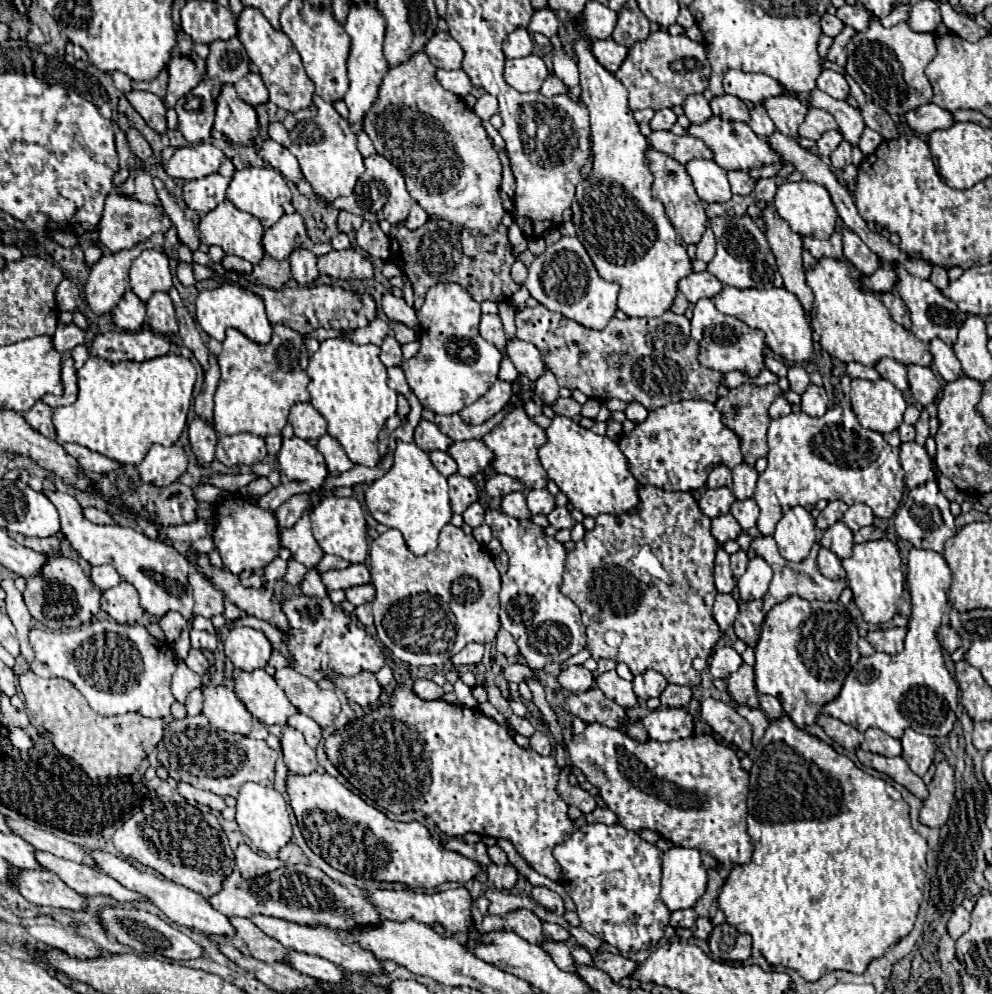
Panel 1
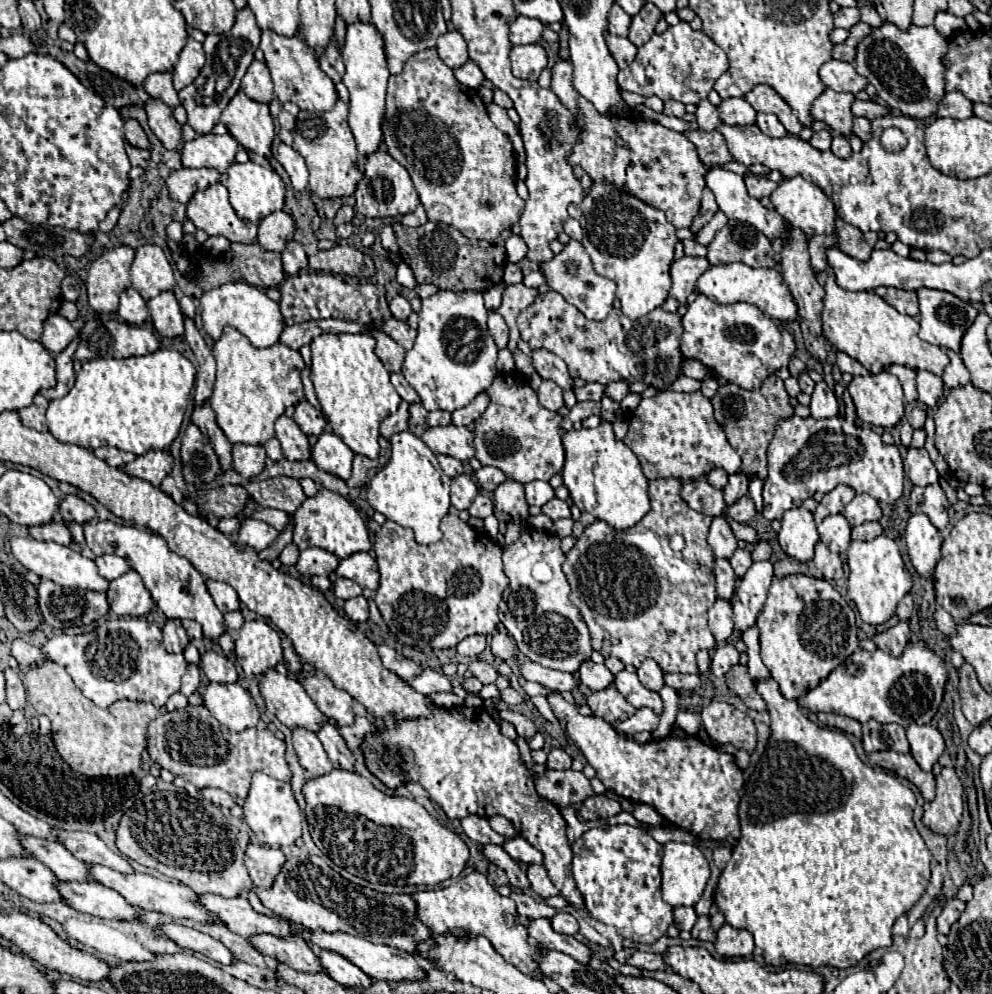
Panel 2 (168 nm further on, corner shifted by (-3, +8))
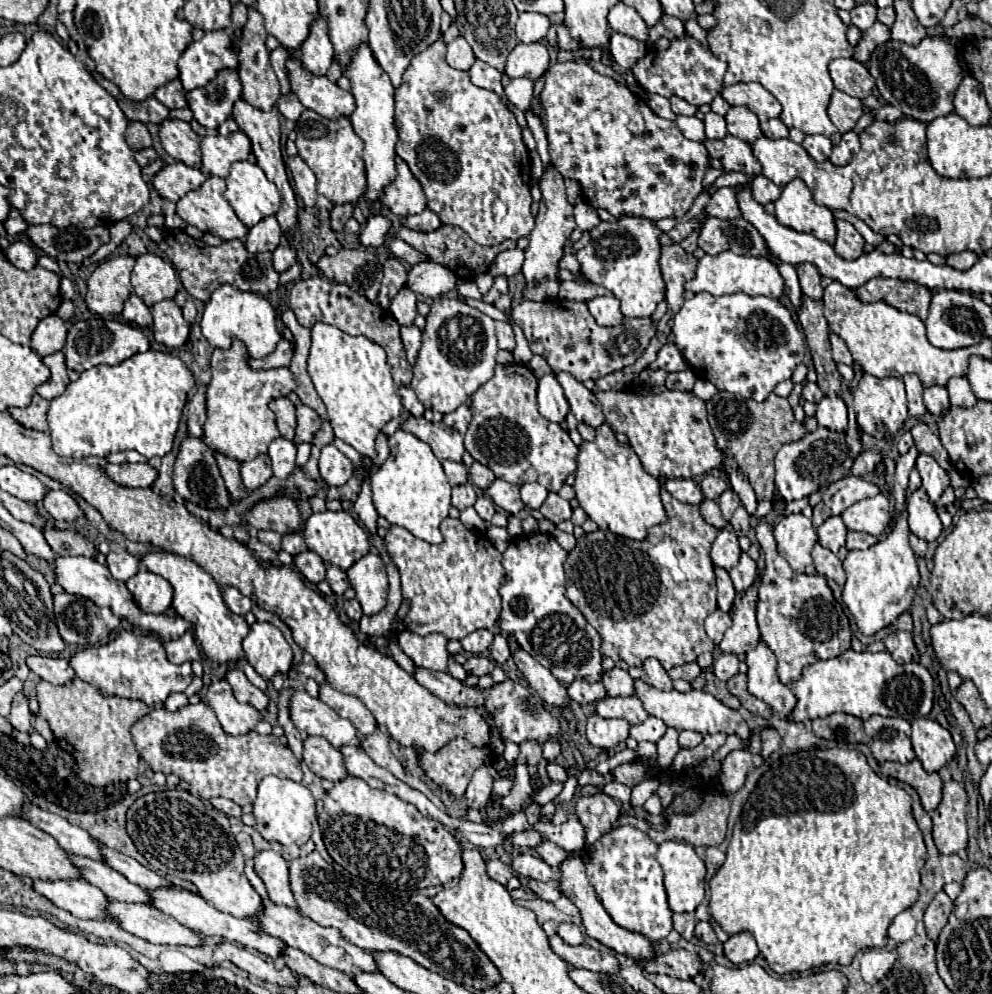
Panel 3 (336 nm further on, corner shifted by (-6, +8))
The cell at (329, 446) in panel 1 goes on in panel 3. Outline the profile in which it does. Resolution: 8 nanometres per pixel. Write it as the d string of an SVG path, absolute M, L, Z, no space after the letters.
M328 444L320 454L320 474L328 486L342 486L352 478L354 470L342 452L336 446Z

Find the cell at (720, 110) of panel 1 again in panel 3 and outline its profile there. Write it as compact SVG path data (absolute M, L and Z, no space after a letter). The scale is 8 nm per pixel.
M732 106L726 114L726 124L728 124L728 134L732 134L748 144L752 144L756 138L762 136L756 114L744 106Z

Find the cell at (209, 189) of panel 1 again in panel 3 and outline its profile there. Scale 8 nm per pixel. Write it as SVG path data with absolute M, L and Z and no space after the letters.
M174 162L156 172L156 176L152 178L152 186L162 198L178 202L186 192L196 190L206 178L208 176L202 170L196 170L182 162Z

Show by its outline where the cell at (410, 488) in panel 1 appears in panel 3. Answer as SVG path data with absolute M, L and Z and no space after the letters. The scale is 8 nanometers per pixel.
M396 430L388 438L388 446L388 460L378 472L372 474L372 502L378 516L386 518L394 526L410 530L416 538L422 538L430 544L440 544L444 538L438 526L448 516L452 490L440 460L434 456L432 448L426 442L404 430Z

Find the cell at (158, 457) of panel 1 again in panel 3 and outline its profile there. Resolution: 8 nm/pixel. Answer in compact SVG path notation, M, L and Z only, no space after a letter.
M148 462L146 464L102 464L104 474L114 480L120 486L126 488L146 488L152 486L152 482L156 480L158 472L156 468L152 468Z

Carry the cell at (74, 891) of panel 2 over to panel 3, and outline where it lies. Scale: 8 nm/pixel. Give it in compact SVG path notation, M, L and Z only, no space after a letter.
M110 902L110 916L122 926L126 932L148 940L150 944L164 946L202 946L202 938L176 922L172 916L160 912L154 906L146 904L126 904L126 902Z

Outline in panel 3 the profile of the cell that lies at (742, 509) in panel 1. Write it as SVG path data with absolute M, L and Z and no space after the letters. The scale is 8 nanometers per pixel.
M740 506L736 512L734 512L734 516L732 516L732 520L730 520L730 526L740 534L744 534L748 528L750 528L750 514L744 510L744 506Z

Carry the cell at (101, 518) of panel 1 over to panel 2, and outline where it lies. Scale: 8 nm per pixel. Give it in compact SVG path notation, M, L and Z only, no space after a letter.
M71 494L61 500L59 514L63 516L63 520L75 520L79 524L97 518L97 512L95 512L95 508L89 502L85 502L79 496L71 496Z

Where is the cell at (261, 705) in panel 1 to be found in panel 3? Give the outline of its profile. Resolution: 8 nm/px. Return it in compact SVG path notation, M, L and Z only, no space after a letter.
M298 690L292 696L290 716L300 732L306 732L308 736L322 736L334 748L360 746L354 724L346 718L340 718L330 706L318 698L312 698L306 690Z

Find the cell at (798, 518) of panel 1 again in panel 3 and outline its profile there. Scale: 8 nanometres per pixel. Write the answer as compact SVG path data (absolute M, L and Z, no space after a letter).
M788 514L774 526L774 540L780 556L794 572L806 572L812 566L810 550L818 542L812 520L804 514Z

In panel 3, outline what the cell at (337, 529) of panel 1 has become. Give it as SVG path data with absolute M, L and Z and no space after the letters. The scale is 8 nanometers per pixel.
M328 510L328 512L312 514L306 520L304 538L306 538L308 550L316 552L326 564L338 566L342 570L348 570L354 562L358 562L370 550L370 542L368 542L366 530L348 512L344 512L344 510L342 512L330 512Z

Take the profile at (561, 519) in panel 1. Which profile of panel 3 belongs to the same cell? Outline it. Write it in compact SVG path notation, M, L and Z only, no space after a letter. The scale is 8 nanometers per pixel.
M550 492L548 498L544 500L544 504L540 506L540 514L542 514L546 520L558 524L558 522L562 522L562 520L570 520L572 508L570 508L568 500L560 498L556 492Z

